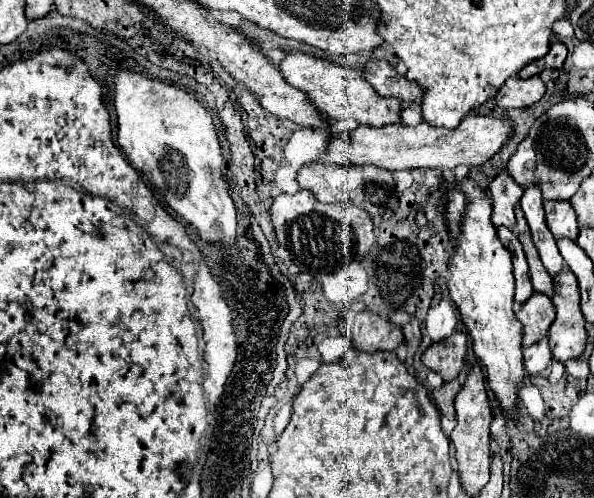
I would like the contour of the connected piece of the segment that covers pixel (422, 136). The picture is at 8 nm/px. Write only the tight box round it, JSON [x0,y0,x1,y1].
[322,114,512,170]

